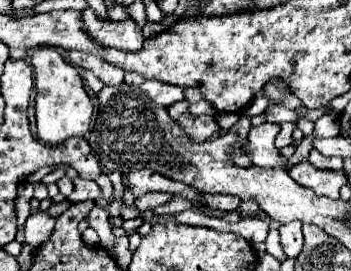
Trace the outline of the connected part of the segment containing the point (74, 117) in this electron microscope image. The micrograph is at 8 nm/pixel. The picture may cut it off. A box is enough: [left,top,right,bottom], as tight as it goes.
[31,47,93,145]

